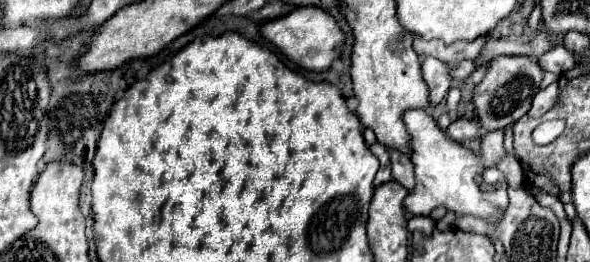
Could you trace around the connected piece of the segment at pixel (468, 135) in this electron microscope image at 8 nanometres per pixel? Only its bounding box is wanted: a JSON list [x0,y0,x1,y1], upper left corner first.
[446,119,480,143]

